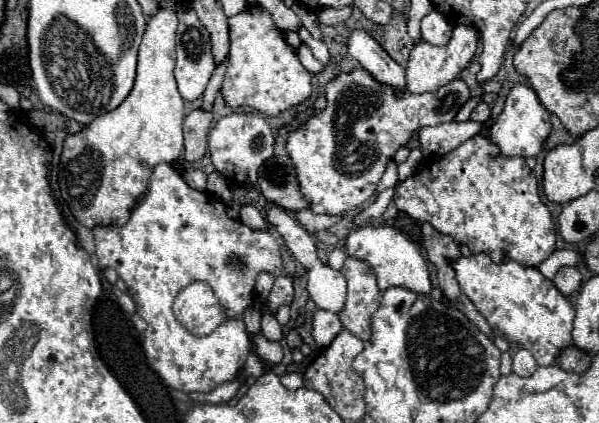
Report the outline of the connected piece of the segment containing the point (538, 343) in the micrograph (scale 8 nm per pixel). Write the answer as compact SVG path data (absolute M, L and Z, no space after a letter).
M473 254L455 262L457 282L463 294L485 316L491 328L497 328L507 340L519 342L527 348L539 366L551 366L557 352L555 346L565 336L565 346L571 346L575 310L569 300L547 280L537 268L525 268L513 260L505 264L493 264L487 254Z

